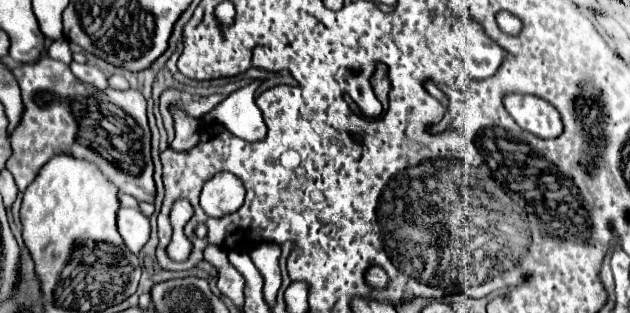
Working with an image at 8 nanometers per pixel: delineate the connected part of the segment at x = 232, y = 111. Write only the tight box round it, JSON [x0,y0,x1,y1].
[206,80,268,142]

